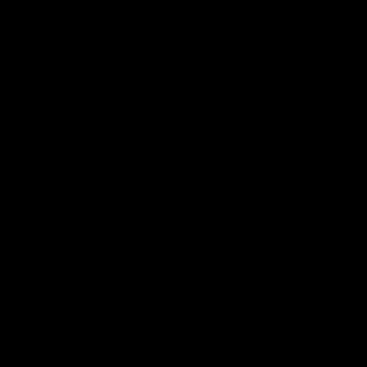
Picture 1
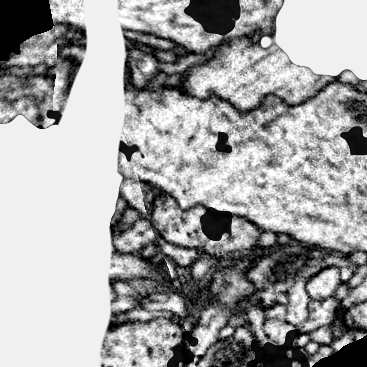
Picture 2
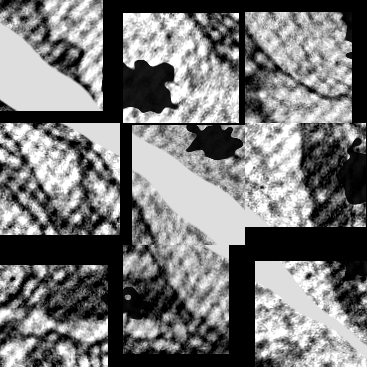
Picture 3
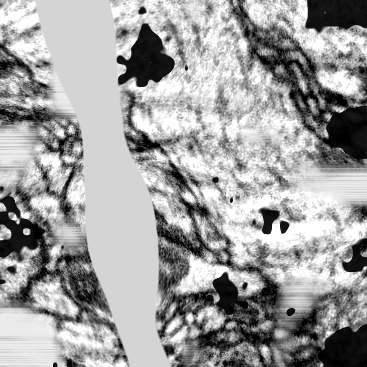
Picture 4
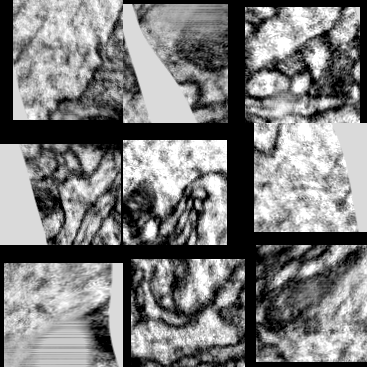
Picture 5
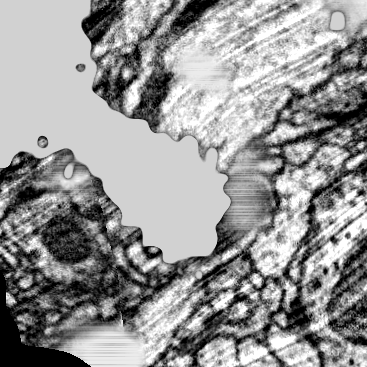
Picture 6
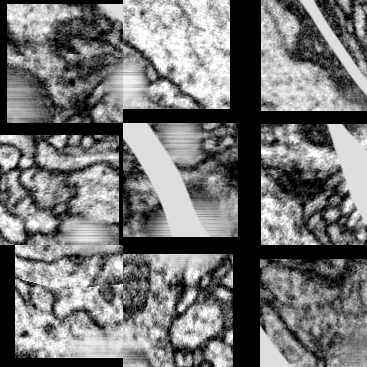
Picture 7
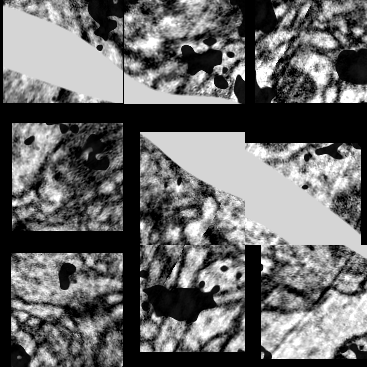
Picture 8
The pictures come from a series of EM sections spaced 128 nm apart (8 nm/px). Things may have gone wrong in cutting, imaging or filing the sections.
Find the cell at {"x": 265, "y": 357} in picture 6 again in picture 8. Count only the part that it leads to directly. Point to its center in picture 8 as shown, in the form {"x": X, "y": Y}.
{"x": 206, "y": 324}

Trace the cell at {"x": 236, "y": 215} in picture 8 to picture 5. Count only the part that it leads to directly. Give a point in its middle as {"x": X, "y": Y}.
{"x": 74, "y": 197}

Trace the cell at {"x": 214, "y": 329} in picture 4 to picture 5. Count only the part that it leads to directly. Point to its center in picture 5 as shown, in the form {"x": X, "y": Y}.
{"x": 265, "y": 84}

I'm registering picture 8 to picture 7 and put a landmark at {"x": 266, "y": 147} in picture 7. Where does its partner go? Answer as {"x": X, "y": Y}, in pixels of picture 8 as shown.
{"x": 115, "y": 284}

